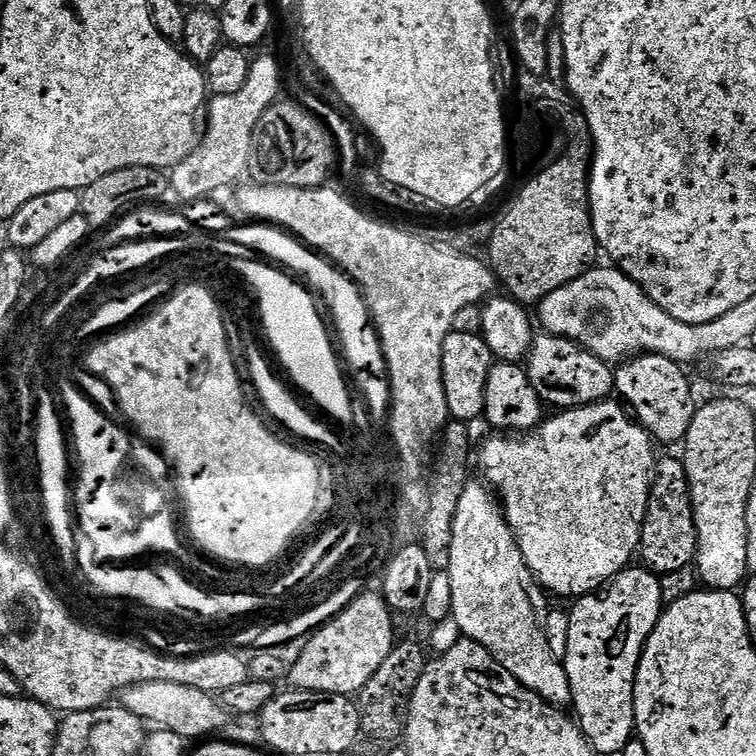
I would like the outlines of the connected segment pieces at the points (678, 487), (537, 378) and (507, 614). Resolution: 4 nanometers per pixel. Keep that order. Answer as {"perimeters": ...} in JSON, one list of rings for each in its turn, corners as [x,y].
{"perimeters":[[[[683,459],[659,461],[652,485],[652,501],[648,503],[648,517],[640,535],[643,563],[657,574],[680,572],[696,558],[696,519],[692,513],[692,495]]],[[[549,334],[537,335],[533,340],[532,349],[526,357],[526,371],[541,401],[547,402],[549,405],[552,403],[553,409],[556,410],[587,408],[590,404],[599,404],[601,400],[609,399],[613,395],[616,386],[613,365],[599,360],[594,354],[574,341]]],[[[470,480],[462,493],[456,508],[449,552],[450,566],[447,572],[452,589],[451,619],[458,626],[460,634],[482,645],[505,670],[514,674],[518,682],[522,682],[522,686],[541,696],[547,704],[571,705],[572,691],[566,678],[566,670],[553,654],[545,634],[550,609],[549,597],[526,564],[522,550],[504,516],[499,497],[483,481]]]]}

